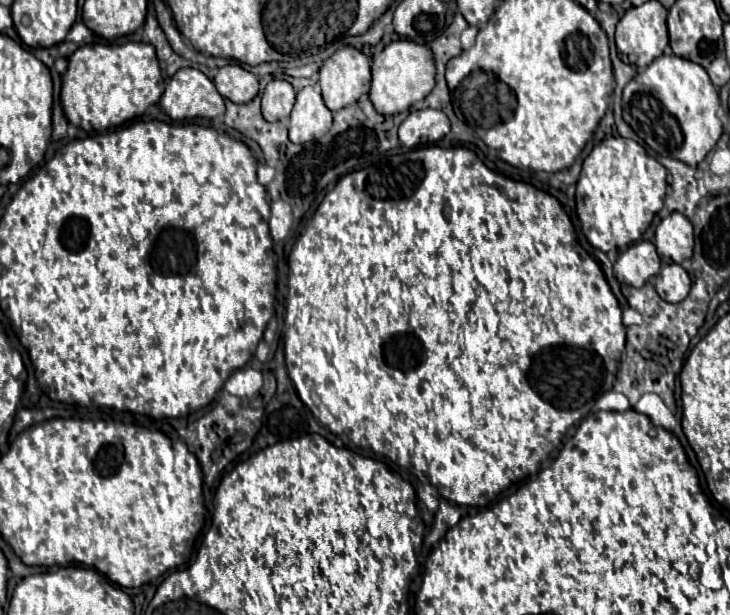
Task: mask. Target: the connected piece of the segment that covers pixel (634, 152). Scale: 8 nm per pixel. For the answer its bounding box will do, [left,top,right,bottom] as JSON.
[576,137,666,253]

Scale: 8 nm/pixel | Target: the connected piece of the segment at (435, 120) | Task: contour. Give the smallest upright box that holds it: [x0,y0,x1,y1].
[398,109,450,149]

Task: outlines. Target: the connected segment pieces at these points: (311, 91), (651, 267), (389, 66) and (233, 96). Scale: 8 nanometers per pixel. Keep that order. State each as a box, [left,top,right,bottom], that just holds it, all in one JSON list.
[[290,87,332,144],[614,241,660,287],[370,39,434,115],[214,65,258,103]]

